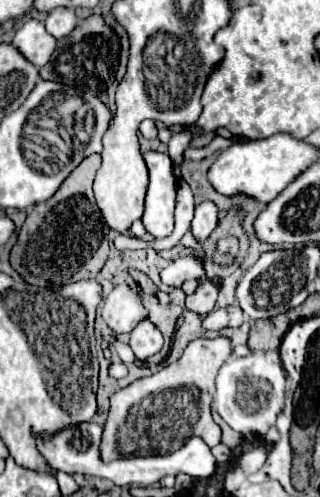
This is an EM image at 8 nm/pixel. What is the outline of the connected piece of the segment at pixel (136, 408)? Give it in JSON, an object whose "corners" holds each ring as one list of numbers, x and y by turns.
{"corners":[[197,338,191,340,183,352,183,356,159,370,157,374,149,378,135,380,127,388,115,392,109,398,109,414,107,422,103,428,101,436,101,446,99,446,99,456,103,462,113,462,117,458,125,456,155,456,155,454,169,454,179,450,191,436,201,436,207,442,207,436,213,436,213,430,221,430,213,418,211,418,211,392,215,388,213,378,209,380,207,376,217,376,219,368,223,362,231,356,231,342,229,338]]}

